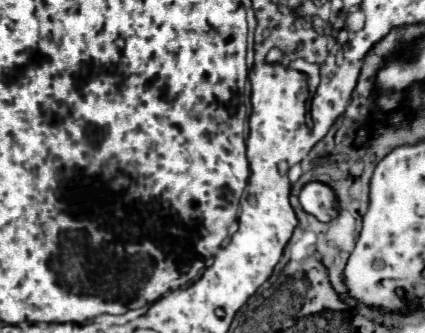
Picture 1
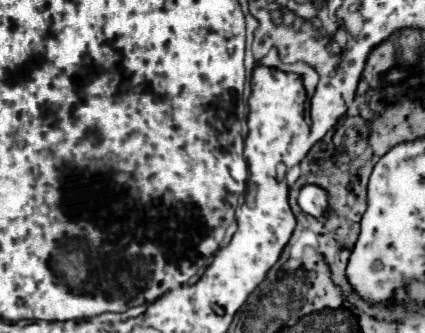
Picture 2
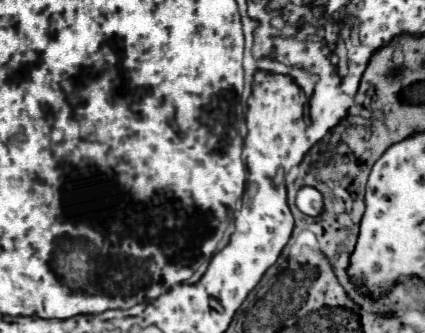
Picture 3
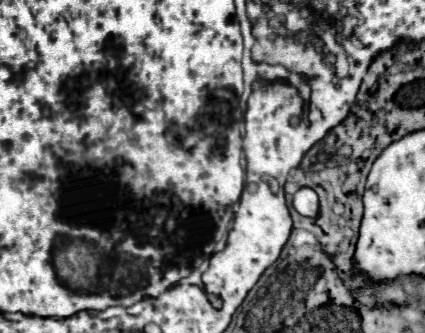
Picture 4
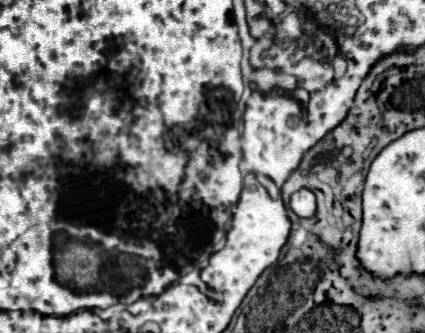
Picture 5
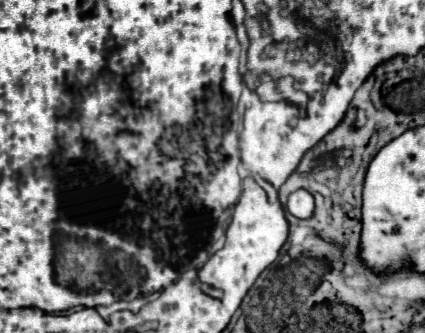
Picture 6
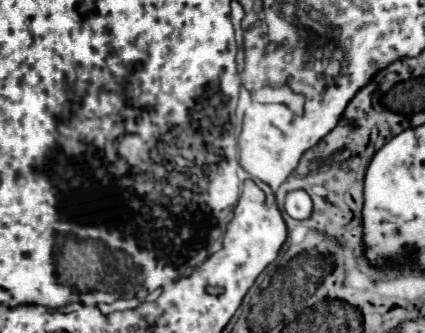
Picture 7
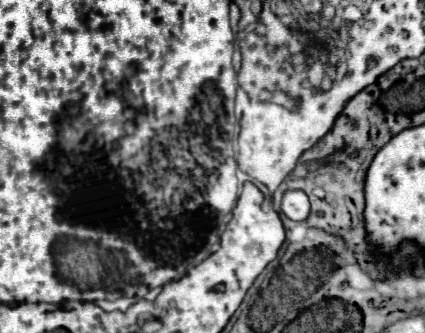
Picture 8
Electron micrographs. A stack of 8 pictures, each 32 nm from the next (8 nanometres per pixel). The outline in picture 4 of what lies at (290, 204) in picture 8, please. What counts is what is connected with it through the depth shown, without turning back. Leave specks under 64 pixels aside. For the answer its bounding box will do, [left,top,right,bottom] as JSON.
[292,188,318,216]

